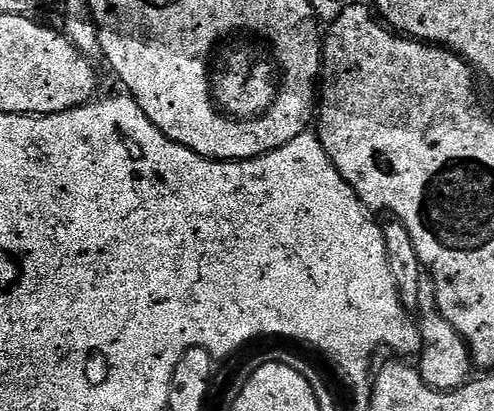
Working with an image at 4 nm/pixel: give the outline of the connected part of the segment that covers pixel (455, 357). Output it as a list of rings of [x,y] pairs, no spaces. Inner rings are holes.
[[[428,272],[419,278],[419,304],[417,308],[422,346],[417,358],[417,367],[422,380],[440,392],[455,391],[470,381],[473,372],[471,356],[460,332],[441,315],[437,306],[436,280]]]

